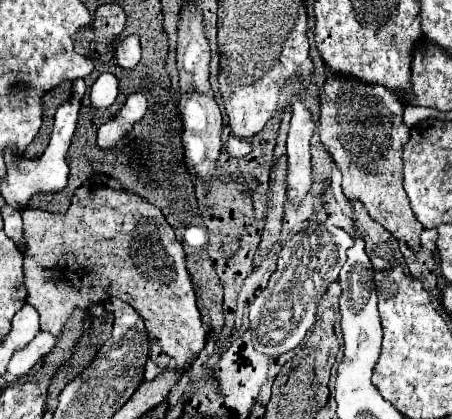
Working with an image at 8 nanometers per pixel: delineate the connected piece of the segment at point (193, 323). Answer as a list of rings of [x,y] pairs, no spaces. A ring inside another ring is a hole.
[[[82,186],[74,192],[72,204],[64,214],[26,208],[22,210],[22,222],[28,244],[24,256],[26,302],[40,314],[42,330],[60,336],[74,308],[86,310],[108,298],[120,298],[144,318],[148,334],[176,360],[178,370],[184,370],[184,366],[202,352],[206,330],[200,322],[194,288],[186,270],[186,256],[158,206],[132,192],[92,192],[90,186]],[[84,204],[100,204],[100,208],[120,212],[120,216],[124,216],[120,236],[112,236],[112,240],[92,236],[92,232],[80,224]],[[50,272],[58,272],[70,286],[60,288],[50,278]]]

